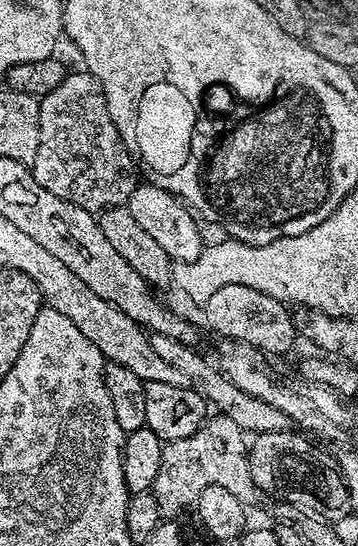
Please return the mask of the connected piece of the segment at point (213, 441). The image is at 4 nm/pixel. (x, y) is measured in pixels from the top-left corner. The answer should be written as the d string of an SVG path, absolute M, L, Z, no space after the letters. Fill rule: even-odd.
M224 415L210 416L185 439L166 441L161 447L159 471L151 492L158 501L162 518L177 519L189 504L196 502L205 490L215 488L227 491L242 506L249 507L263 497L261 488L251 479L247 433Z

